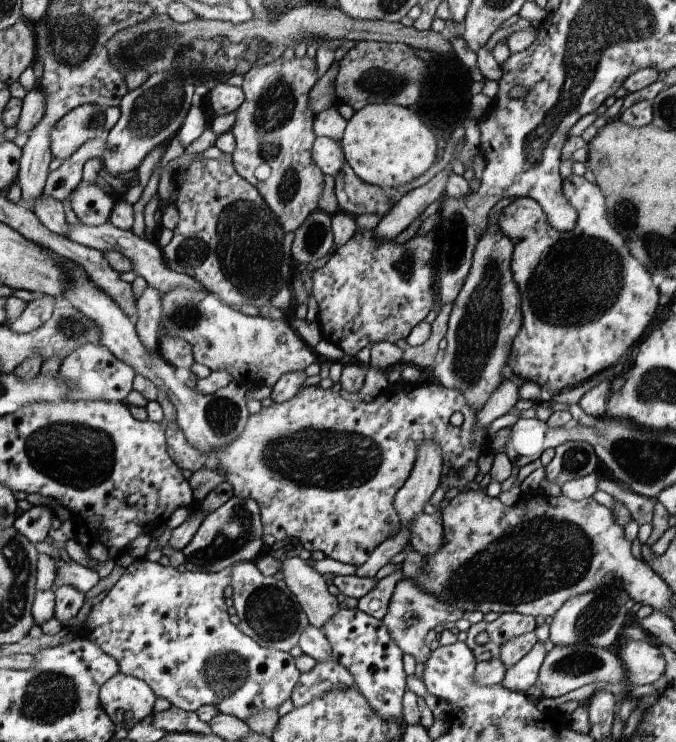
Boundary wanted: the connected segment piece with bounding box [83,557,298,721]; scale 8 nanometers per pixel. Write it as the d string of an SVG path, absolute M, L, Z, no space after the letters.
M145 557L136 558L105 598L92 606L83 633L119 662L119 672L143 679L158 698L166 698L172 707L197 711L204 705L217 706L220 713L243 721L264 710L278 709L291 698L298 682L297 666L290 653L262 648L230 624L224 604L224 589L232 582L230 570L181 573L172 565L165 567Z

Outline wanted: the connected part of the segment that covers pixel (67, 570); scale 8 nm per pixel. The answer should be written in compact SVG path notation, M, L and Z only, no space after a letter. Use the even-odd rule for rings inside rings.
M56 558L56 578L55 584L58 587L61 586L72 586L76 588L78 592L86 594L88 590L92 590L101 577L98 573L88 567L84 567L74 561L63 562L62 558Z

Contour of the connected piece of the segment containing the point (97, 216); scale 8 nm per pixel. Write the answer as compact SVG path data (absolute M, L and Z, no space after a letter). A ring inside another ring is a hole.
M84 180L70 194L72 210L83 225L102 225L111 216L117 201L116 195L99 182L86 184Z

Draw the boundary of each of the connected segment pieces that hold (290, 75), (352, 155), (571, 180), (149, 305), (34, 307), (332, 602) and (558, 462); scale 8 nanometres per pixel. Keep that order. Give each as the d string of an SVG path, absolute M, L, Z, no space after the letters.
M280 57L270 64L254 66L243 74L241 87L246 100L236 110L236 122L231 128L236 140L236 150L230 155L233 158L235 169L259 190L267 205L275 211L280 226L283 226L288 233L295 231L309 214L319 208L320 194L323 194L324 190L325 174L312 160L312 146L316 141L312 122L315 120L311 106L308 106L311 91L318 80L315 60L307 57L301 59L294 57L288 61Z
M371 104L354 111L340 140L345 160L364 182L393 191L420 177L436 160L436 140L412 109Z
M572 173L564 180L564 196L567 197L570 206L574 207L577 214L574 228L572 230L564 230L564 232L552 228L552 224L548 222L548 214L544 212L544 208L535 199L530 197L515 198L507 207L502 208L498 212L497 226L499 230L515 243L515 250L511 257L511 271L512 278L515 278L516 286L519 286L520 289L523 309L523 326L520 326L519 334L516 334L516 338L512 342L511 354L508 356L507 362L510 366L510 371L514 372L518 378L537 382L542 390L546 388L546 390L552 393L572 389L593 378L599 372L611 370L620 358L622 358L622 354L628 350L628 347L634 346L635 342L639 338L642 338L642 334L650 326L650 322L652 322L652 318L660 305L658 284L652 280L652 276L646 268L630 254L630 250L626 248L626 242L624 242L622 234L608 222L602 192L597 184L592 184L592 182L586 180L583 176L576 176Z
M148 286L143 294L138 298L138 320L135 327L140 342L144 344L146 350L156 354L159 350L159 337L156 334L162 318L162 306L160 304L161 292Z
M44 294L36 295L34 300L26 303L26 310L12 324L8 324L10 330L27 333L40 328L54 314L54 304L56 304L55 297Z
M279 554L280 572L282 579L286 582L290 592L297 598L302 610L306 613L310 625L322 630L322 626L338 612L341 598L337 598L328 591L326 581L319 572L316 572L306 562L306 555L292 556L290 554Z
M566 441L555 448L554 458L545 466L544 484L563 485L599 471L598 455L591 444L584 441Z

